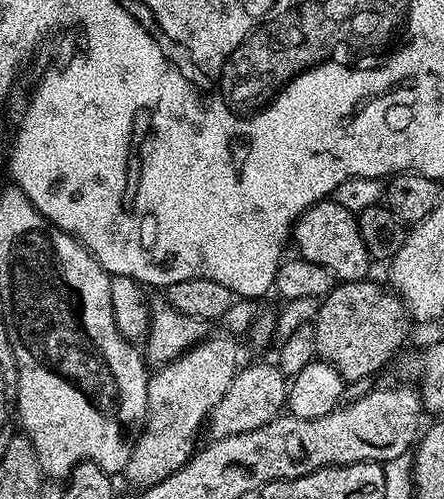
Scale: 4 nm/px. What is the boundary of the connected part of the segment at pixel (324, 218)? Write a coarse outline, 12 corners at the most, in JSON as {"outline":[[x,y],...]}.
{"outline":[[308,207],[291,238],[299,258],[337,280],[369,278],[356,215]]}

